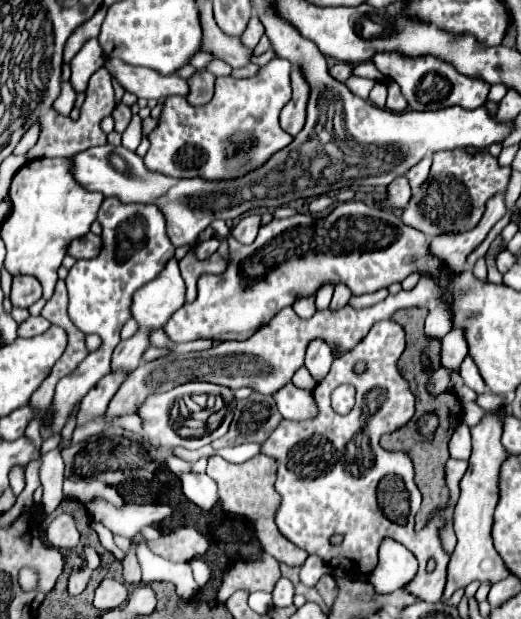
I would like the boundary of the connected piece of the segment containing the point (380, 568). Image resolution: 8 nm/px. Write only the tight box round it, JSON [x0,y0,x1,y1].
[367,538,417,594]

